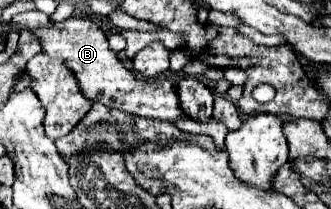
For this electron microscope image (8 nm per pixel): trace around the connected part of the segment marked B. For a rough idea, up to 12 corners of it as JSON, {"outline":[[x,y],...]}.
{"outline":[[93,21],[31,33],[73,71],[89,101],[171,123],[183,115],[161,77],[133,77]]}

